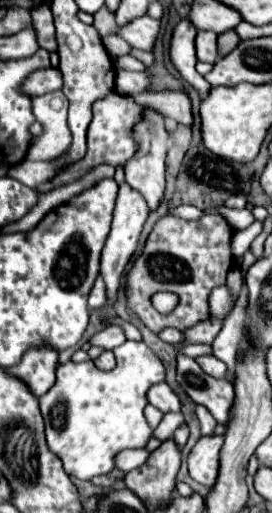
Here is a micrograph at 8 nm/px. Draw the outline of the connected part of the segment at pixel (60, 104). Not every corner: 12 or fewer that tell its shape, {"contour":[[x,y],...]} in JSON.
{"contour":[[62,91],[32,99],[42,125],[26,157],[48,161],[72,143]]}

